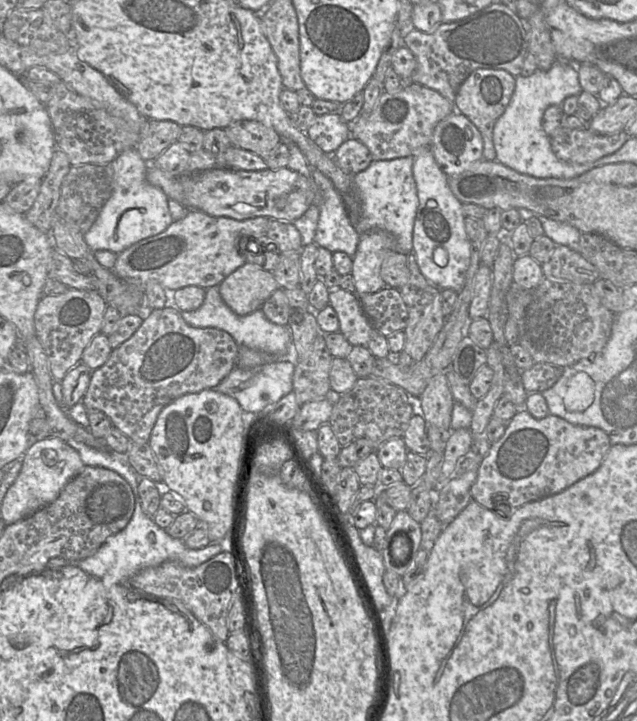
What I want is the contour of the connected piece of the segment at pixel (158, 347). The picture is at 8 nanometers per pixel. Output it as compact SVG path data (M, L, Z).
M164 307L147 311L137 331L112 351L106 363L92 372L90 384L82 402L87 410L98 410L106 414L113 427L130 440L149 443L152 429L160 411L171 401L187 393L216 387L237 365L239 345L224 330L190 326L176 307Z

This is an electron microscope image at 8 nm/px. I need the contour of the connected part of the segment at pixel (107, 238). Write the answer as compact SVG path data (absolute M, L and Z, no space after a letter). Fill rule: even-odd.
M136 148L123 151L110 165L113 169L111 196L91 228L83 234L95 259L108 270L113 269L120 252L138 241L163 232L174 221L168 207L169 198L160 188L147 182L148 163L141 158Z

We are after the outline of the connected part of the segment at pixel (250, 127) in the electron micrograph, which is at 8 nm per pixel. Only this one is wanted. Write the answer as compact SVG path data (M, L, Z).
M254 120L234 122L225 132L232 146L251 151L263 159L283 141L274 129Z

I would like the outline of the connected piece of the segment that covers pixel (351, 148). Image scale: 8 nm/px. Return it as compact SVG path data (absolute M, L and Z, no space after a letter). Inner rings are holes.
M351 136L332 154L332 157L339 168L350 176L365 170L373 161L368 148Z

